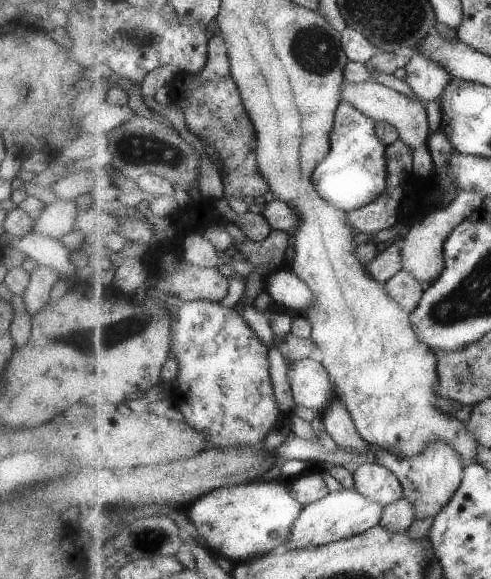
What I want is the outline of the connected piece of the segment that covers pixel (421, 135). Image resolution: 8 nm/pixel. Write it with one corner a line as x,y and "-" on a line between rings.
345,78
343,81
343,93
341,93
341,101
351,103
353,107
357,107
359,111
365,113
367,117
371,117
375,122
387,121
390,125
395,125
400,132
400,139
403,143
407,143
409,149
415,149
415,157
423,161
429,157
430,151
429,138
431,128
429,128
428,107
425,103
411,99
403,93
390,89
379,83
378,80
361,81
361,83
353,83

